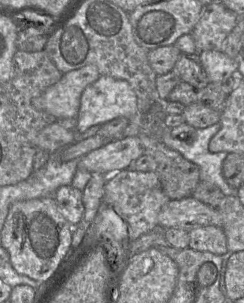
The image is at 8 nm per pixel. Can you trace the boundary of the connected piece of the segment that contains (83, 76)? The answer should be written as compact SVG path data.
M86 65L62 74L61 79L32 100L39 111L46 112L56 120L77 118L83 90L100 77L94 65Z

